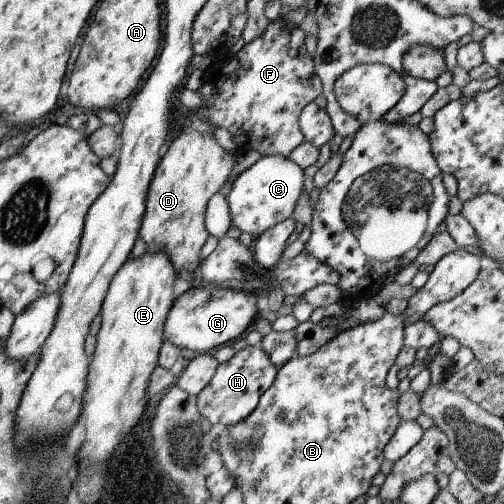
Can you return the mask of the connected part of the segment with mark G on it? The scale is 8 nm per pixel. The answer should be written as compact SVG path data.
M214 286L193 287L174 301L163 328L163 338L182 350L193 350L198 355L232 344L250 331L259 315L256 302L261 295L256 293Z

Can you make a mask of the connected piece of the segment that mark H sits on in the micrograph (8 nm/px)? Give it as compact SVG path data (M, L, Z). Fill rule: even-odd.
M248 345L243 351L235 352L228 362L219 364L212 380L197 394L197 407L203 417L209 419L211 424L235 425L243 421L257 406L263 392L274 382L278 367L259 345Z

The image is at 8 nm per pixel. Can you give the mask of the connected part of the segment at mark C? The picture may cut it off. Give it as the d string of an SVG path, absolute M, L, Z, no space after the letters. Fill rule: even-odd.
M268 155L243 171L231 185L227 196L232 224L241 232L261 235L279 222L293 216L304 191L304 171L284 155Z

